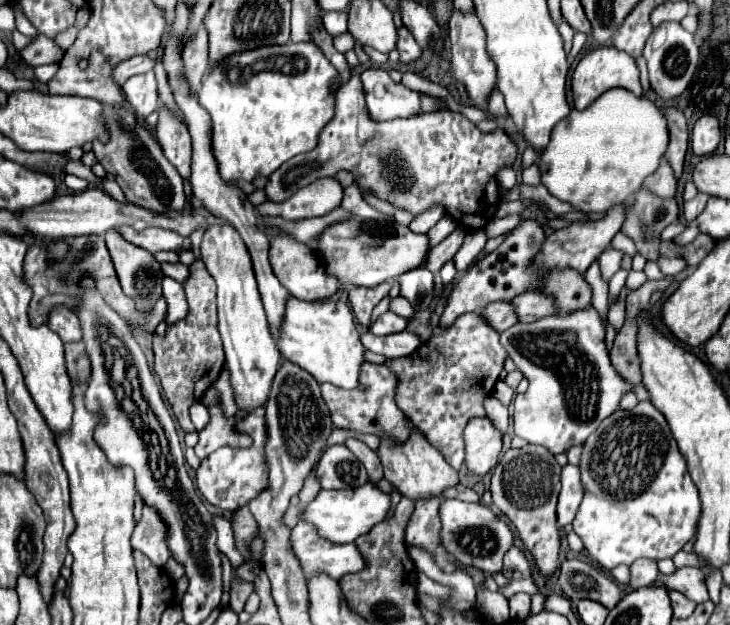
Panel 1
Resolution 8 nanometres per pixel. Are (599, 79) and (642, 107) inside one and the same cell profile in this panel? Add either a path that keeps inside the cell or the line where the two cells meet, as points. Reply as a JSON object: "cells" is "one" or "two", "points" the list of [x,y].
{"cells":"two","points":[[574,108],[578,111],[588,108],[599,96],[604,95],[611,88],[621,87],[626,89],[626,91],[633,92],[634,95],[642,94]]}

